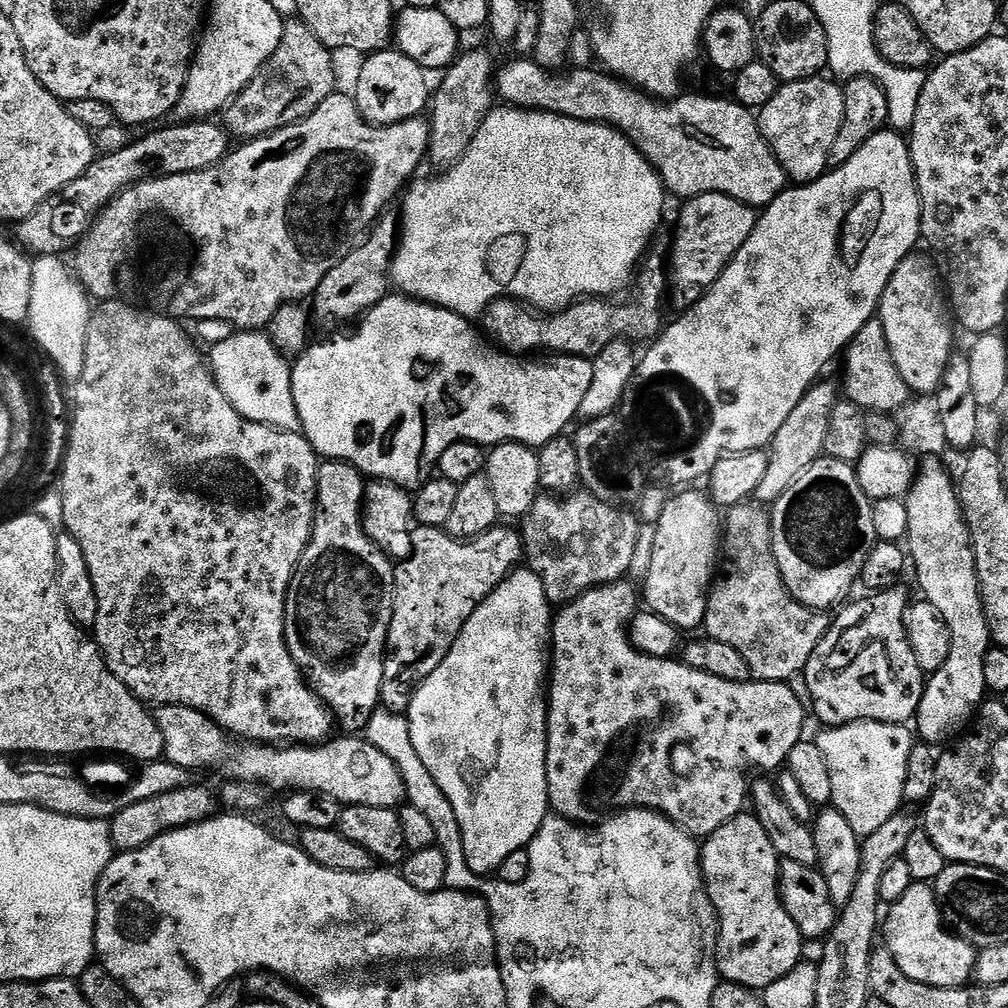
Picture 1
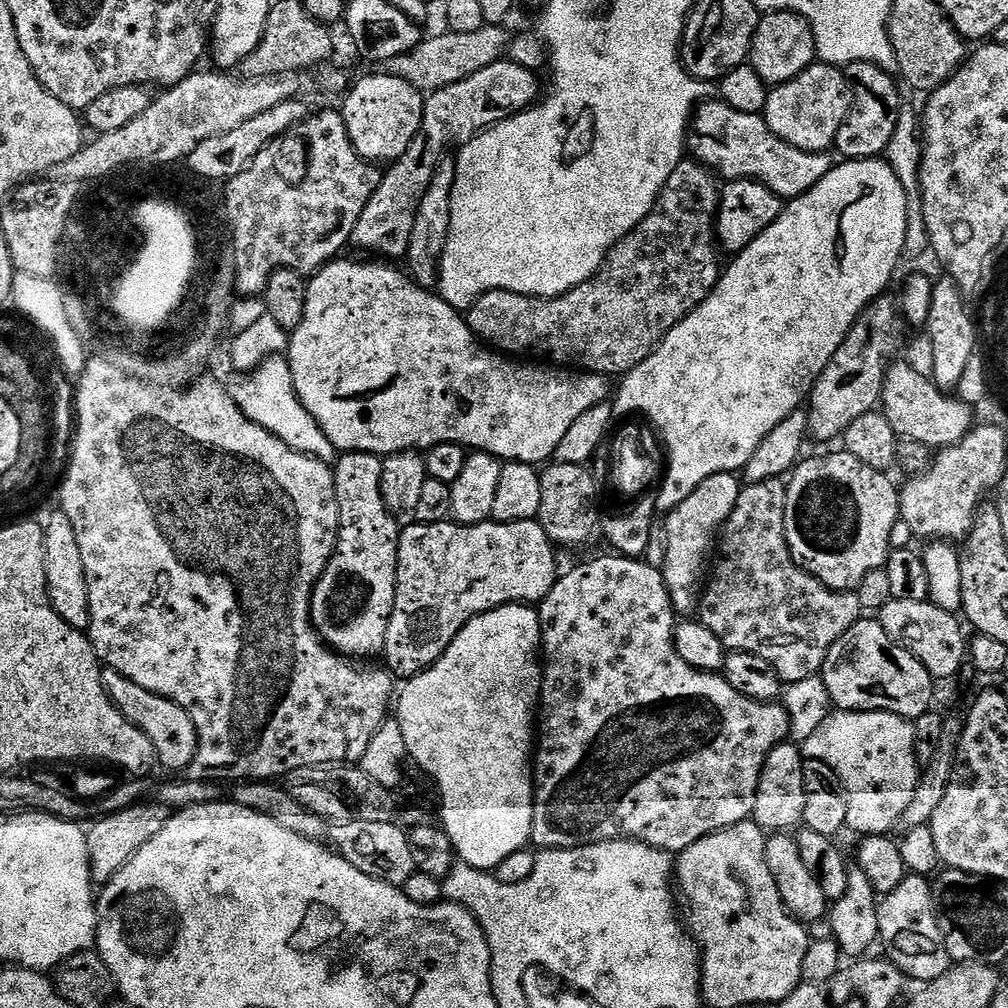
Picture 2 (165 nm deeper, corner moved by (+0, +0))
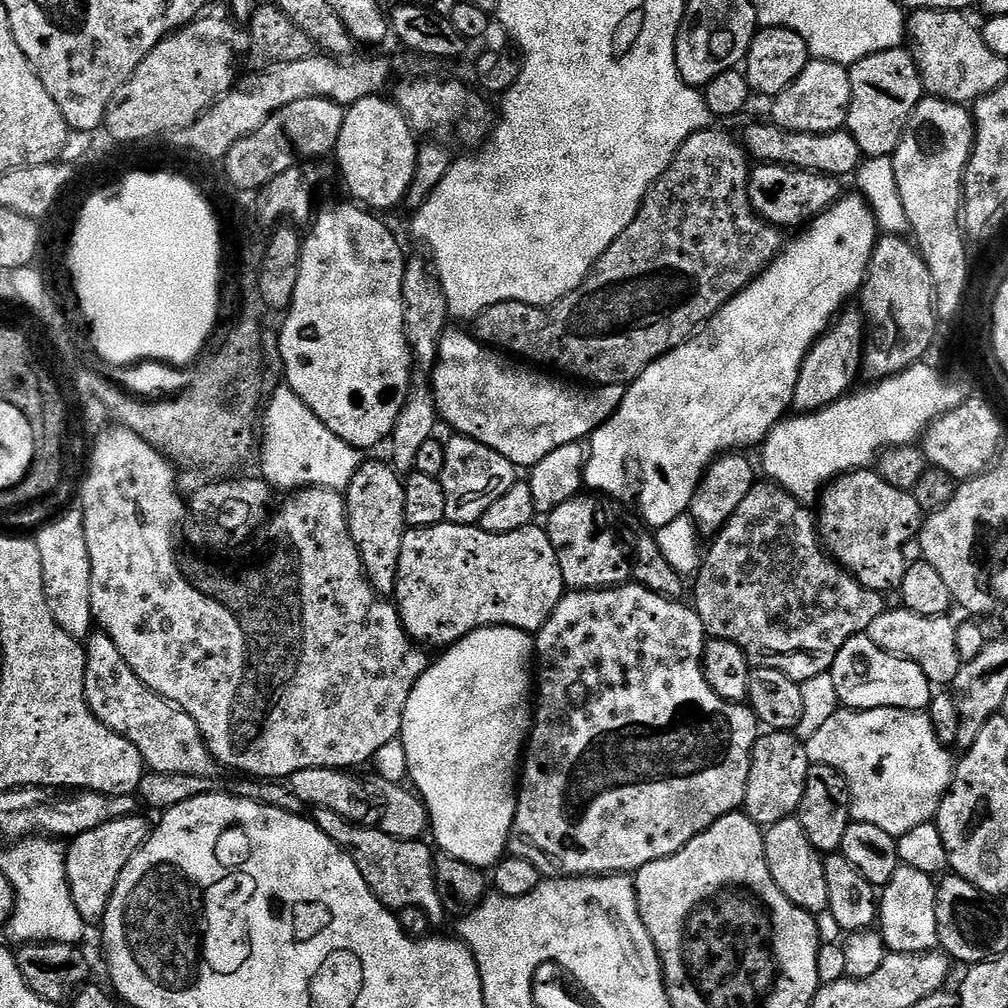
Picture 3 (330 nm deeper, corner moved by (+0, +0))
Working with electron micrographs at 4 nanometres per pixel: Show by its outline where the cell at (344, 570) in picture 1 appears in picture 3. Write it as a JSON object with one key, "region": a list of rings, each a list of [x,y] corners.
{"region":[[[365,459],[346,489],[348,529],[360,551],[364,573],[373,588],[388,598],[395,593],[398,558],[402,554],[404,522],[404,480],[391,463]]]}

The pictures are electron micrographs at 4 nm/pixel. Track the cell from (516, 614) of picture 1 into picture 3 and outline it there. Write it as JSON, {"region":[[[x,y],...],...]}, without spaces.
{"region":[[[479,628],[441,652],[418,678],[406,702],[398,739],[405,746],[411,783],[428,807],[435,847],[443,855],[488,870],[504,859],[504,847],[516,825],[518,773],[534,715],[536,642],[533,633],[517,628]]]}

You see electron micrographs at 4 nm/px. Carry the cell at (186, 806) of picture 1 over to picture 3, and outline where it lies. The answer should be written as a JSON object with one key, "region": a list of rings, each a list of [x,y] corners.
{"region":[[[133,814],[123,816],[122,818],[114,818],[114,822],[106,822],[102,826],[94,826],[94,830],[86,830],[86,834],[75,837],[67,845],[65,872],[68,875],[68,886],[74,900],[74,906],[78,908],[78,914],[84,919],[85,925],[99,925],[103,921],[110,898],[114,894],[114,886],[118,882],[118,878],[122,874],[126,862],[130,862],[130,858],[134,858],[136,851],[148,841],[149,831],[150,824],[147,824],[140,817],[140,814]]]}

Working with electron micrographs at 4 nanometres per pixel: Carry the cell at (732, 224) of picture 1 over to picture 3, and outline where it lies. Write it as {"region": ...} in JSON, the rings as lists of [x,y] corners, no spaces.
{"region":[[[760,162],[748,173],[748,193],[754,210],[763,220],[782,230],[796,227],[799,229],[805,222],[836,203],[842,195],[840,184],[837,177],[828,176],[824,172],[789,168],[787,164]]]}

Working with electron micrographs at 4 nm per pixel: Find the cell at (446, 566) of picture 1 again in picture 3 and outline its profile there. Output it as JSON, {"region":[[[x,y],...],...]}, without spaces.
{"region":[[[435,524],[429,528],[408,528],[402,538],[402,554],[398,558],[398,578],[396,579],[396,590],[394,603],[400,614],[400,621],[404,624],[404,631],[421,646],[428,644],[440,644],[439,646],[451,646],[466,634],[470,634],[479,628],[517,628],[523,632],[537,633],[548,621],[550,614],[558,606],[560,599],[564,597],[565,587],[562,578],[562,570],[558,566],[558,554],[550,542],[547,531],[543,527],[529,526],[522,530],[510,530],[506,534],[490,534],[479,526],[470,524]]]}

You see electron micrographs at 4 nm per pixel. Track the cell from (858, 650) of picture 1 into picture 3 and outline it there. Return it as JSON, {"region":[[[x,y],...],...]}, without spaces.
{"region":[[[867,634],[850,638],[834,658],[830,669],[839,703],[845,709],[865,712],[875,708],[901,708],[911,712],[927,709],[934,695],[934,686],[922,674],[918,662],[890,654],[878,646]]]}

